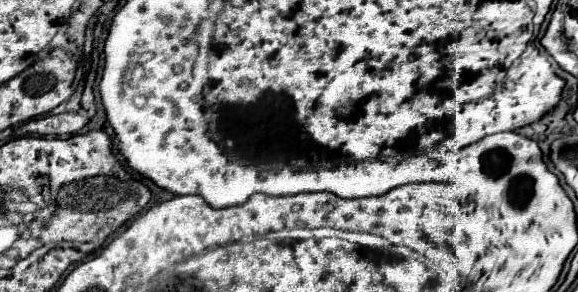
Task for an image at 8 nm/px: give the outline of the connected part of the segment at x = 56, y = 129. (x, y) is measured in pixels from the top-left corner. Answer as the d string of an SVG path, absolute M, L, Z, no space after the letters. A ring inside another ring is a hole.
M78 97L79 114L58 114L58 116L44 116L38 120L30 120L16 128L18 136L64 136L64 134L76 134L88 124L88 118L84 118L87 112L80 106L80 97ZM83 115L83 116L80 116Z

